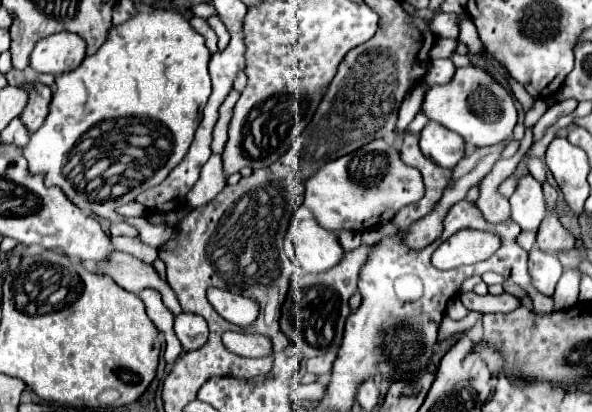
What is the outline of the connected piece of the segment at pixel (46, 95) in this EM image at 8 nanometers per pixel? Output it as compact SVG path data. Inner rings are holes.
M38 81L36 83L24 83L22 87L28 91L28 105L20 113L20 121L28 127L30 133L34 133L44 123L44 119L48 115L52 91L50 91L50 87L46 87Z

